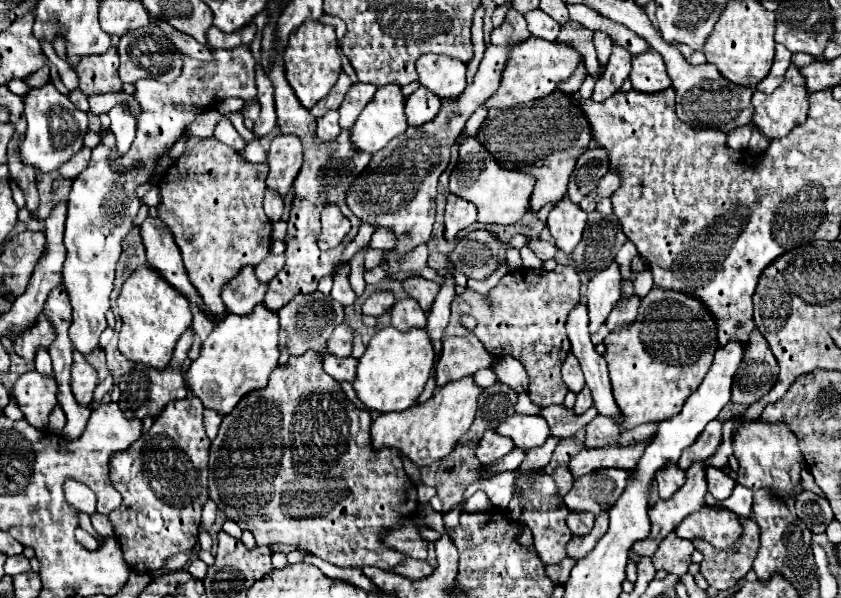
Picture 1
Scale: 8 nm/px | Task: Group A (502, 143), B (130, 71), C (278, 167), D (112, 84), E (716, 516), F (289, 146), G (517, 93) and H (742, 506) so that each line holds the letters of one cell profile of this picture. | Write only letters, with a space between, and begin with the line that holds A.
A
B
C F
D
E
G
H

